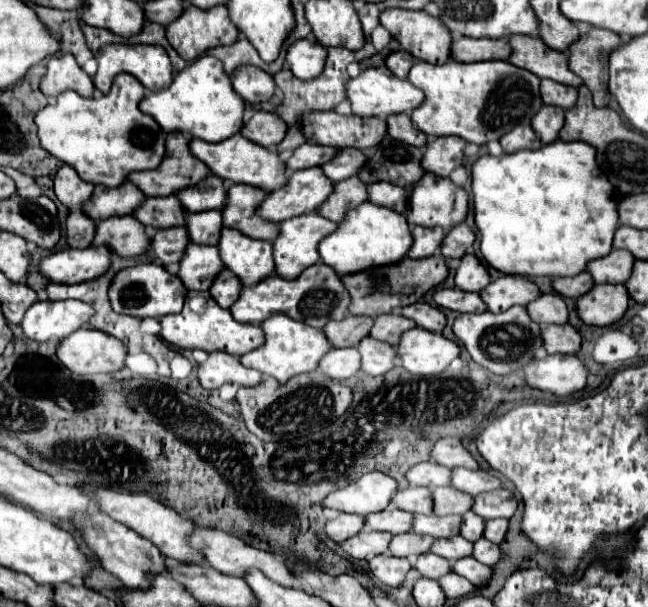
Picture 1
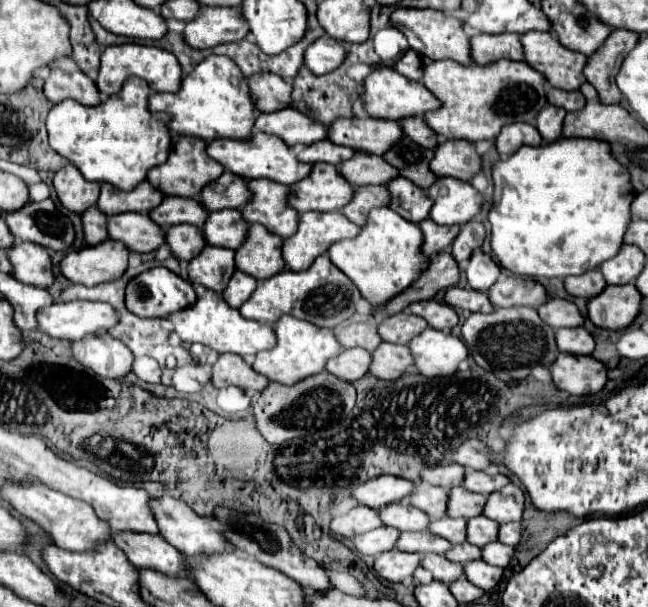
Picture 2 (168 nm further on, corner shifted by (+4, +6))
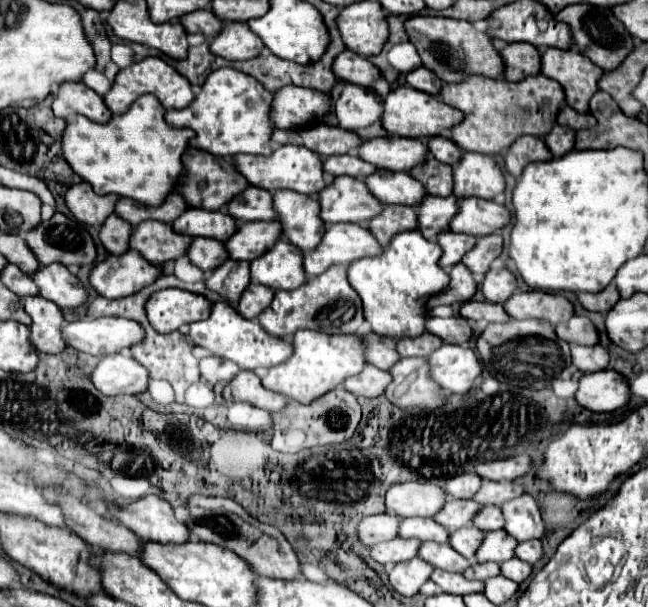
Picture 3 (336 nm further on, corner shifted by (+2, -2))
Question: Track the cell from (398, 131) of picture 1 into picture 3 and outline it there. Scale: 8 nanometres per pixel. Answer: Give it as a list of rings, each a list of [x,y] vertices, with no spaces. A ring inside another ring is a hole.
[[[430,137],[428,139],[428,149],[430,149],[430,153],[438,159],[438,161],[442,161],[442,163],[448,163],[448,165],[458,165],[458,159],[462,157],[462,151],[454,145],[454,141],[450,141],[450,139],[446,139],[446,137]]]

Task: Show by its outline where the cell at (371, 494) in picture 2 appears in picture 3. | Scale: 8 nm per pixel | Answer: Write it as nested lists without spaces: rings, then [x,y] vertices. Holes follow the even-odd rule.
[[[398,483],[386,493],[388,513],[400,517],[434,517],[446,503],[446,491],[432,483]]]

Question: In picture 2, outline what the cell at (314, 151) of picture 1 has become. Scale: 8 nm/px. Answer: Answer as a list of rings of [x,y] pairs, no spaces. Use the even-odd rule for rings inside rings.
[[[322,139],[322,141],[316,141],[312,145],[306,145],[296,157],[304,163],[318,163],[318,161],[324,161],[324,163],[332,163],[332,165],[338,165],[342,163],[344,159],[350,159],[352,157],[352,149],[348,147],[342,147],[342,145],[336,145],[328,139]]]

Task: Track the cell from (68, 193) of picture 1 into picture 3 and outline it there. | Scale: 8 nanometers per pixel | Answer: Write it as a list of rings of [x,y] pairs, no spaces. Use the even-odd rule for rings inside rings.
[[[86,181],[72,185],[66,193],[66,205],[72,215],[88,225],[102,225],[106,217],[114,213],[114,203],[118,199],[118,195],[96,195]]]

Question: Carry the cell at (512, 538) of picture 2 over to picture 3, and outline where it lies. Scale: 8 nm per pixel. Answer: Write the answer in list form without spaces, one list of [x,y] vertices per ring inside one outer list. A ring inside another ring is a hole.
[[[538,539],[518,543],[518,547],[516,547],[516,557],[530,563],[530,565],[536,565],[542,559],[542,555],[544,555],[542,541],[538,541]]]

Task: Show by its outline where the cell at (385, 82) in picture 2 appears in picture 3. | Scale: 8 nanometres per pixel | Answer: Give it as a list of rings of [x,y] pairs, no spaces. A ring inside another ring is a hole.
[[[396,87],[388,93],[384,99],[384,115],[382,125],[390,135],[402,135],[402,137],[436,137],[444,131],[450,131],[464,119],[462,111],[438,101],[434,95],[428,95],[424,91],[418,91],[414,87]]]

